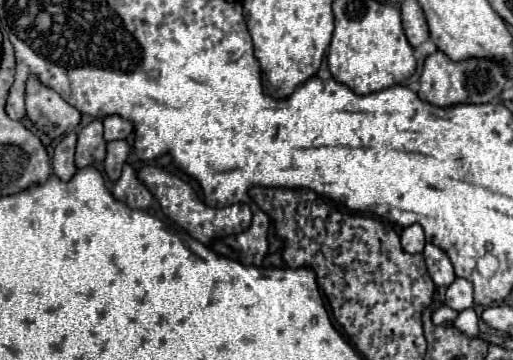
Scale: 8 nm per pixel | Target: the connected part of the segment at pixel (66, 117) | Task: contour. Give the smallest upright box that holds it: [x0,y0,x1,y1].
[26,75,82,139]

